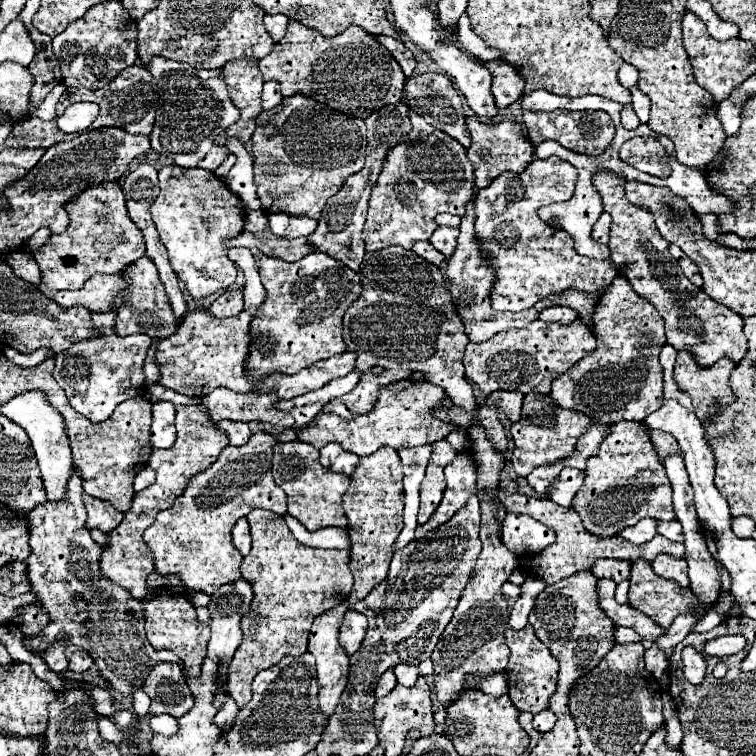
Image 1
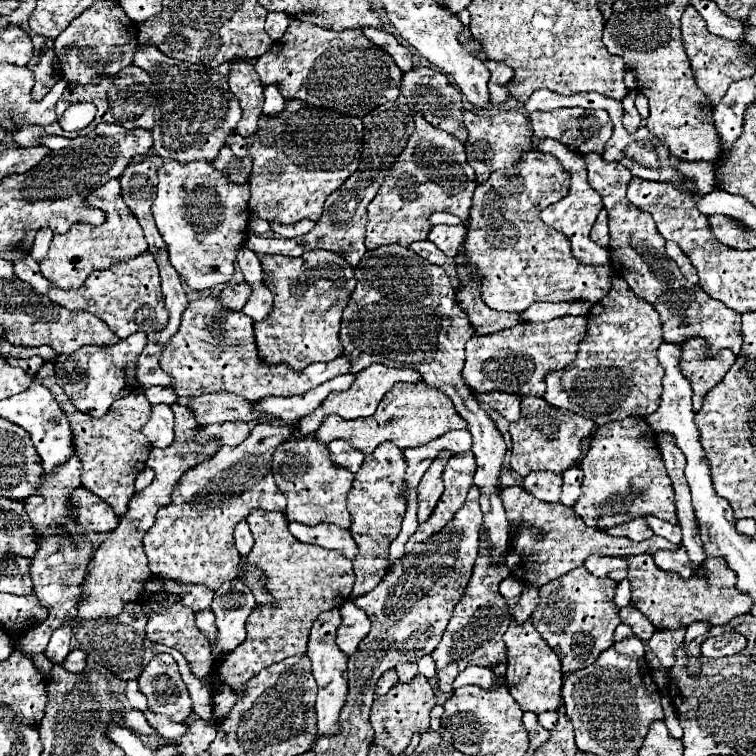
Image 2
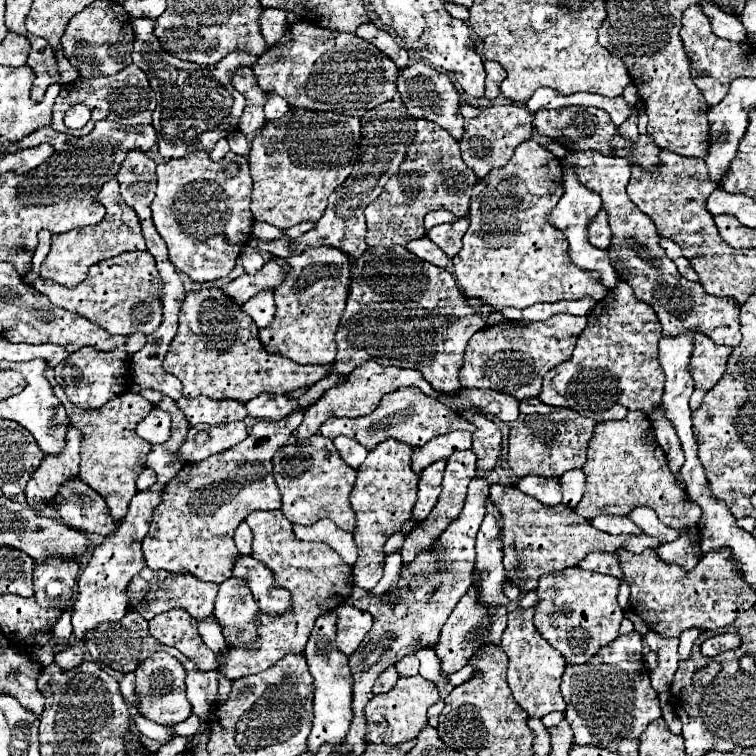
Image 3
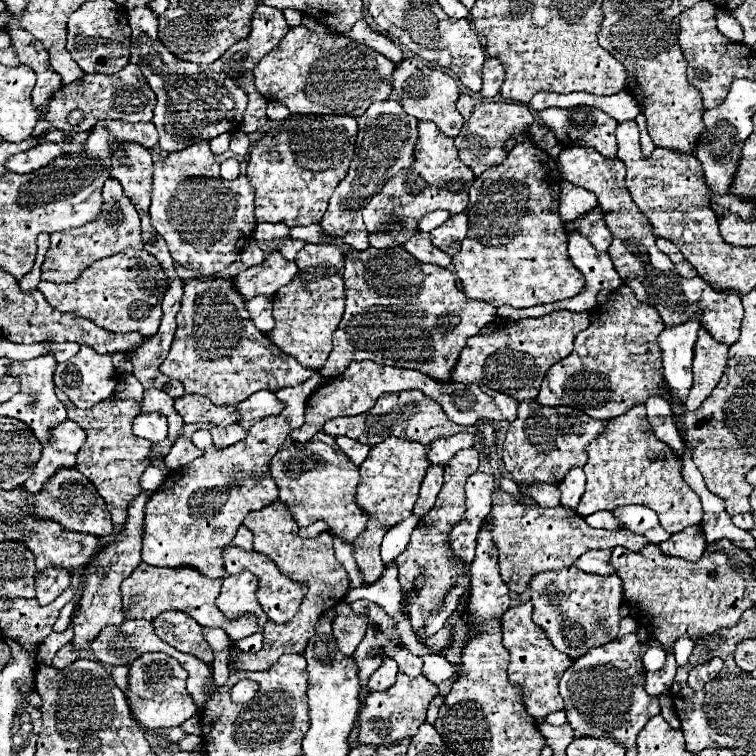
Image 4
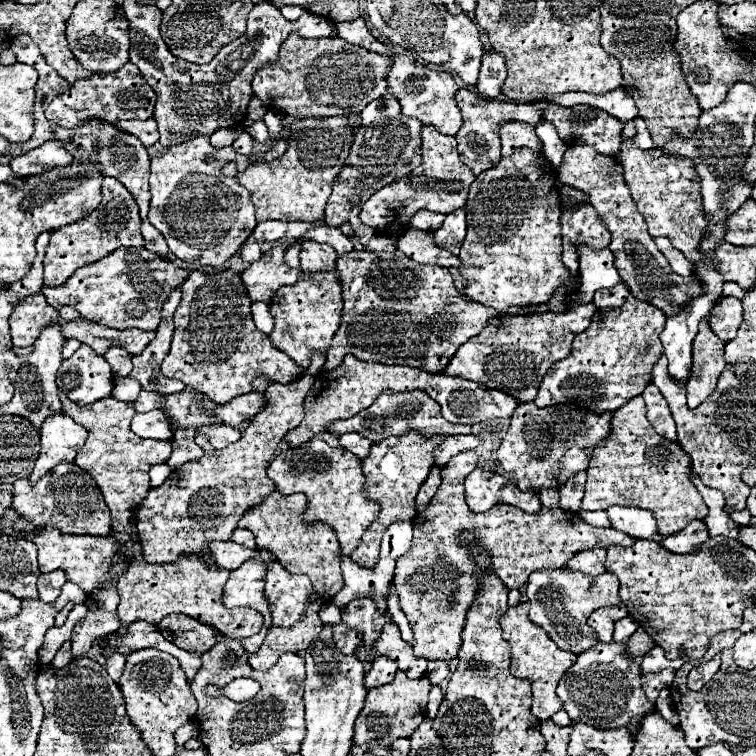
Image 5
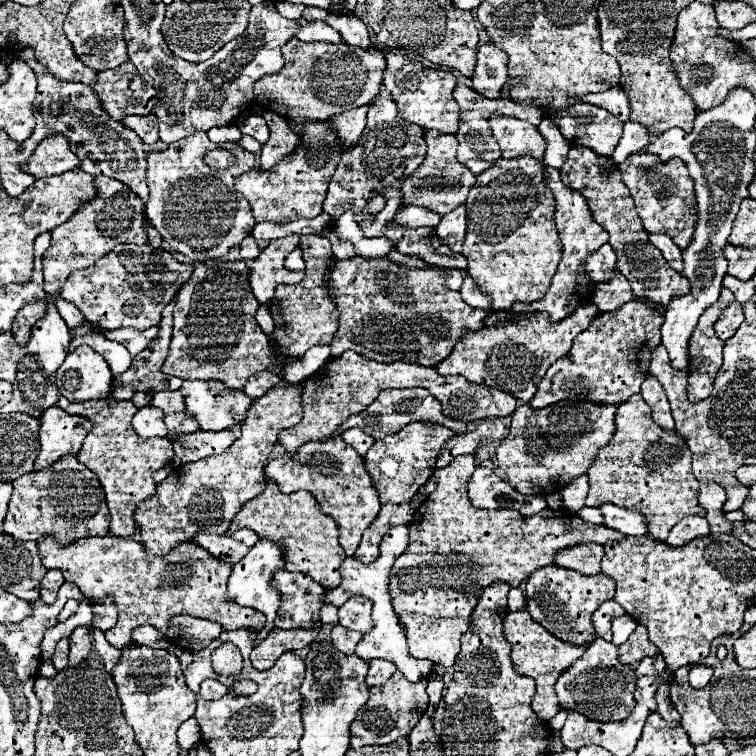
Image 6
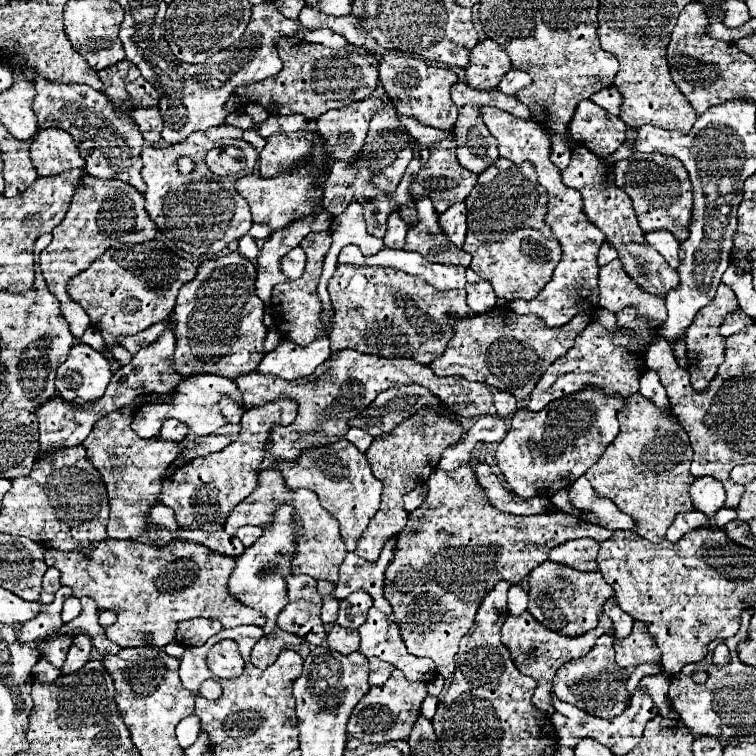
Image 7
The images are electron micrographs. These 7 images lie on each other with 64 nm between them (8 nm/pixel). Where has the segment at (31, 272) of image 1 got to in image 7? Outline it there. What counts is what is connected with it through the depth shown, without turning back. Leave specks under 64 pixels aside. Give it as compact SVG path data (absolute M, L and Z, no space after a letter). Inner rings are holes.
M158 240L108 248L80 276L68 282L68 296L86 310L92 328L104 336L106 344L116 344L118 336L132 336L152 324L164 322L176 306L178 290L196 276L198 264L182 260L170 250L160 250Z

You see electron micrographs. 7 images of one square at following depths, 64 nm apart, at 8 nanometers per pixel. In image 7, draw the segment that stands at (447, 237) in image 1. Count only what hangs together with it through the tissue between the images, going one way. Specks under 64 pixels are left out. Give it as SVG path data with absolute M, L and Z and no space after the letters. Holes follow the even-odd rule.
M454 204L450 206L444 214L438 216L442 232L448 236L448 240L456 246L462 248L464 238L466 238L466 204Z

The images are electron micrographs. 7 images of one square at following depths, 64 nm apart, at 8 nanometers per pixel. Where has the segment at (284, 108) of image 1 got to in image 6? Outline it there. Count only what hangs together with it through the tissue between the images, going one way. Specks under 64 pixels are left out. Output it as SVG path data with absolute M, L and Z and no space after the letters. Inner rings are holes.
M304 122L300 128L300 144L294 154L288 154L270 170L252 168L236 178L236 190L248 198L256 222L274 220L286 224L298 218L316 218L322 214L328 182L336 172L336 162L340 162L344 146L340 144L340 138L336 136L336 130L332 130L330 122Z

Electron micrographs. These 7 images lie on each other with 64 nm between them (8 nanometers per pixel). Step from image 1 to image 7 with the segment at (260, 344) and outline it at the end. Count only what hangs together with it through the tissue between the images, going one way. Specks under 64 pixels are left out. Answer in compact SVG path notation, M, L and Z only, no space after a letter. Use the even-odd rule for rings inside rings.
M310 232L300 242L300 248L308 256L306 258L306 270L304 270L302 278L298 278L294 282L278 284L272 290L272 318L274 318L274 326L282 334L282 338L288 338L288 340L292 340L298 346L308 346L318 336L318 332L324 328L322 320L320 320L322 302L318 298L316 286L318 286L318 278L322 274L322 262L324 262L324 256L326 256L330 244L332 244L332 238L330 238L328 232L320 232L320 234L318 232Z

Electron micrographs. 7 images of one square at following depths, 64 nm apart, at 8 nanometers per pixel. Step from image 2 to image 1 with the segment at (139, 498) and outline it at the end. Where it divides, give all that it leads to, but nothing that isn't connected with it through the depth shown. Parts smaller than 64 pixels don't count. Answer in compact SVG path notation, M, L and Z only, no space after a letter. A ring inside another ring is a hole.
M178 406L176 408L176 430L178 438L176 444L168 450L154 450L148 464L156 470L156 482L142 492L136 492L130 510L124 514L124 520L116 530L110 532L110 548L104 548L100 558L100 568L106 578L112 582L124 586L130 590L132 596L146 598L146 576L154 570L152 568L152 554L148 552L148 546L142 540L144 530L154 522L156 514L160 510L172 508L174 500L184 494L184 488L188 486L188 480L202 470L210 468L220 452L228 446L228 436L216 428L212 420L208 420L208 410L204 406Z

